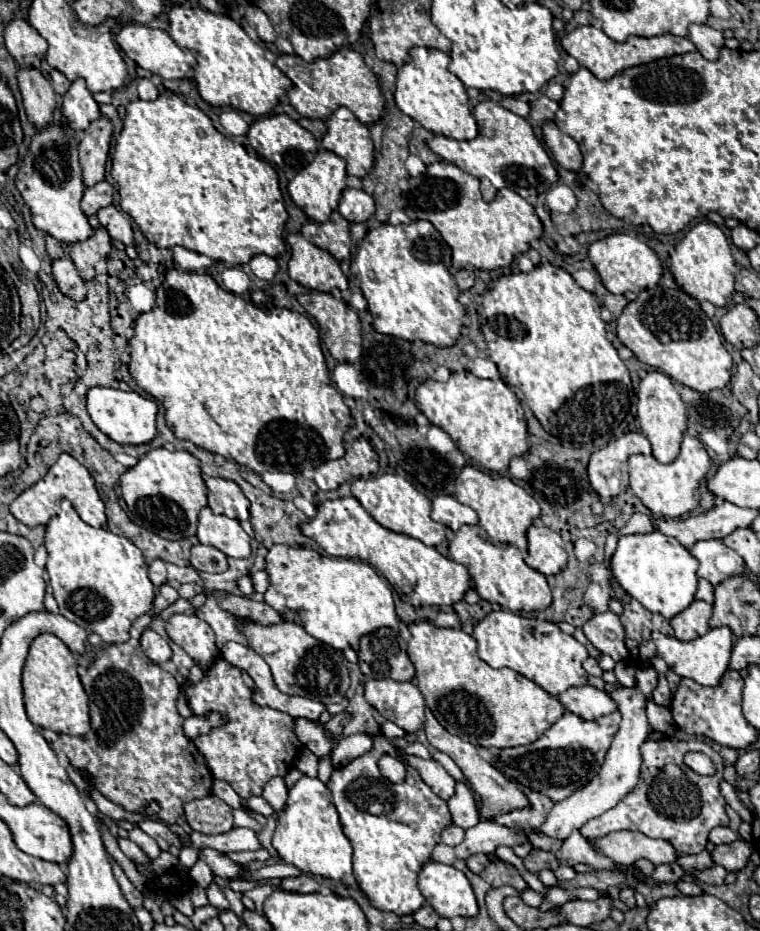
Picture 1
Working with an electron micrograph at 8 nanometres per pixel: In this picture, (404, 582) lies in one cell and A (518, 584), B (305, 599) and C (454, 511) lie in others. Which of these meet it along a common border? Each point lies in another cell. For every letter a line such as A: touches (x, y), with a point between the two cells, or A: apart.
A: touches (462, 565)
B: touches (368, 563)
C: apart

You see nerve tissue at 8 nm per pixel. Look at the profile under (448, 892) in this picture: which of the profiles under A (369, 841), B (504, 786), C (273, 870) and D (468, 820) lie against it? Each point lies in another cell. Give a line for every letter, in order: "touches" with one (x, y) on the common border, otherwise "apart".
A: touches (417, 881)
B: apart
C: apart
D: apart

